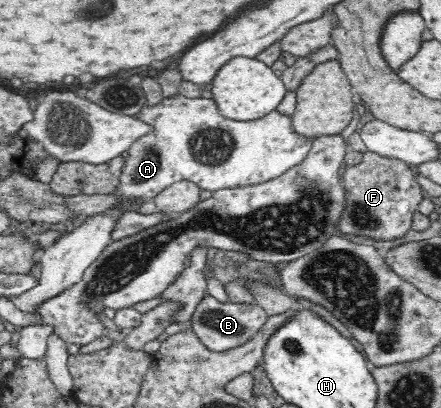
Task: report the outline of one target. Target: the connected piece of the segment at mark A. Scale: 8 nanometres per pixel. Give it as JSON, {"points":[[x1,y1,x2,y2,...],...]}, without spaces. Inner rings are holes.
{"points":[[177,94,169,98,165,97,155,106,145,105,143,110,138,112,137,117,145,121,147,124,152,124,154,127,148,135,145,135,143,138,133,143,132,147,129,148,125,156,125,166,124,172,121,173,120,186,117,187,114,194,120,194,120,196,142,196,145,200,153,200,154,196,157,196,162,190,165,190,168,186,171,186,173,183,180,180,196,182,202,190,209,190,212,193,223,188,235,188,235,186,238,186,239,184,259,184,259,182,271,180,273,177,281,176,281,173,289,170,292,166,299,164,301,160,305,160,305,157,309,154,310,145,312,142,312,139,298,138,297,135,293,134,293,129,291,129,291,116,284,115,275,110,270,112,267,116,257,120,236,121,225,118,219,112,217,103,213,98,189,98,184,97,181,94]]}

